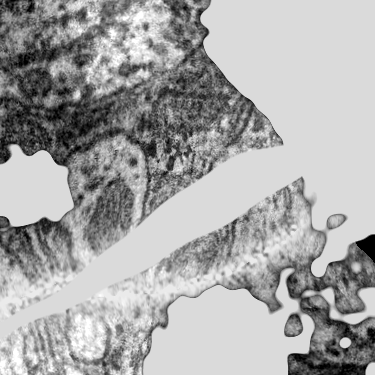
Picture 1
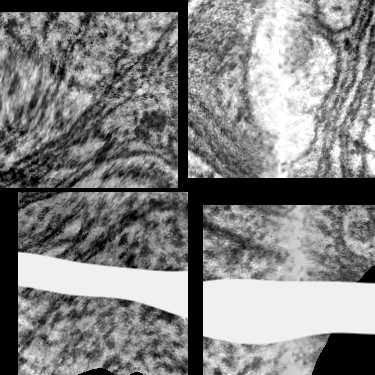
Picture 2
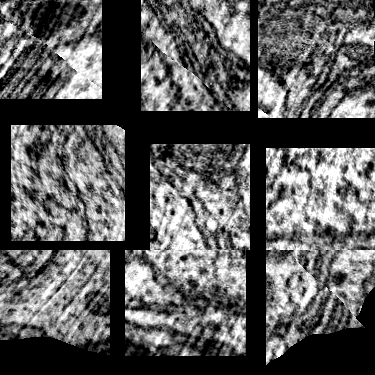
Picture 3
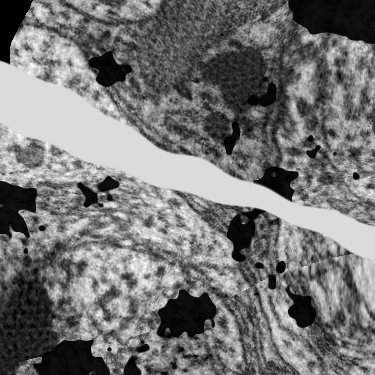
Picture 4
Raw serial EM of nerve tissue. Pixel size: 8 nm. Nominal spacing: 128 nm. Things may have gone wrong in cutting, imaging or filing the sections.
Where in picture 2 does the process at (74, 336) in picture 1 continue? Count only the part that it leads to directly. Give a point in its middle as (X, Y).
(337, 1)

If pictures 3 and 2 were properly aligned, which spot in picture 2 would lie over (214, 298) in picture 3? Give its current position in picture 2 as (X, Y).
(211, 231)

